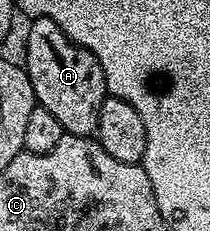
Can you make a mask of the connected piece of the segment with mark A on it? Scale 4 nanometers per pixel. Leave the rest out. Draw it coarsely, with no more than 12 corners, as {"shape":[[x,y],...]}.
{"shape":[[45,16],[22,67],[39,107],[92,136],[108,95],[98,58]]}

